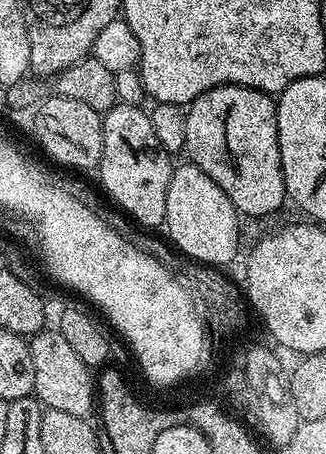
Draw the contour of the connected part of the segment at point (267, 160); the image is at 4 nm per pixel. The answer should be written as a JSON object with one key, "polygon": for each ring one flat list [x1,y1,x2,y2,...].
{"polygon":[[216,86,189,103,185,116,186,142,183,150,185,154,189,153,188,161,207,172,207,176,211,176,211,180,215,180,215,184,219,184,219,188,227,192,227,200,231,200,238,215,265,218,287,202,274,95,264,94,261,90,252,90,246,86]]}

